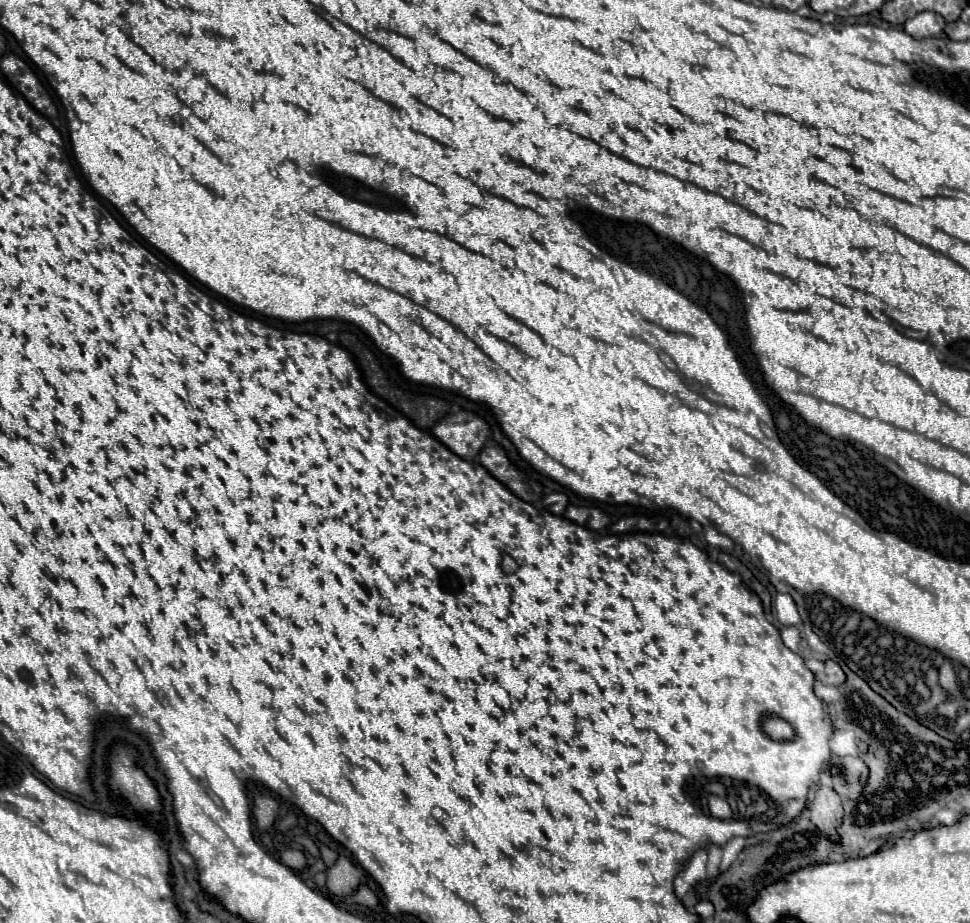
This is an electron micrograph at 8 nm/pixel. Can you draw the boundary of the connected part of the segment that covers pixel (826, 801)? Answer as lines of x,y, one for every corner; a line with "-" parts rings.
817,786
815,798
811,804
811,822
817,826
817,830
833,844
841,844
841,838
837,834
837,828
843,822
843,806
841,798
835,790

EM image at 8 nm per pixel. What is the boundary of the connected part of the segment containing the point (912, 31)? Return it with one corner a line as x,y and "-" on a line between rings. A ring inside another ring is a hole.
921,12
919,16
905,22
905,32
917,40
929,38
929,36
939,36
945,24
947,24
945,18
939,16
937,12

